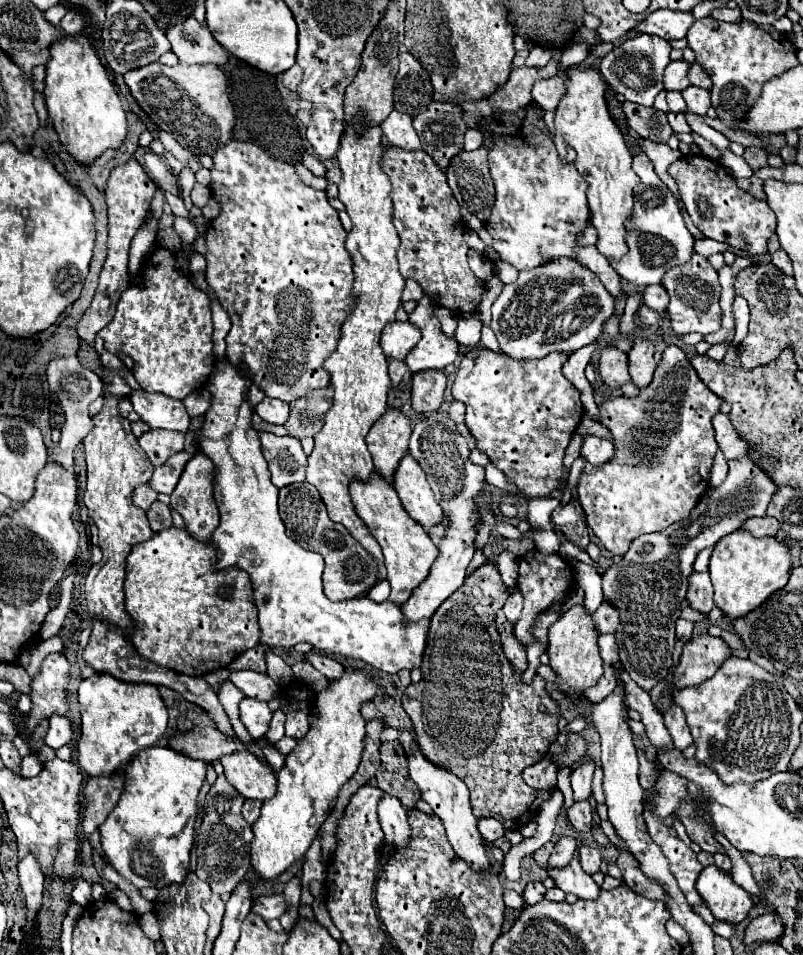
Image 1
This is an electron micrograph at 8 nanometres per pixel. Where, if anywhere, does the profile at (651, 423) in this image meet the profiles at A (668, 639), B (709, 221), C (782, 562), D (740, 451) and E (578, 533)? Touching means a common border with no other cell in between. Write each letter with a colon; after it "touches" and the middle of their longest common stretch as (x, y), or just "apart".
A: touches (661, 529)
B: apart
C: apart
D: touches (713, 430)
E: touches (583, 512)

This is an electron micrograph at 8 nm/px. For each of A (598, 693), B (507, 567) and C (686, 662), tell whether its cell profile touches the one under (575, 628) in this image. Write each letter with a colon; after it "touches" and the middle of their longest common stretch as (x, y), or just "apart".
A: touches (598, 680)
B: apart
C: apart

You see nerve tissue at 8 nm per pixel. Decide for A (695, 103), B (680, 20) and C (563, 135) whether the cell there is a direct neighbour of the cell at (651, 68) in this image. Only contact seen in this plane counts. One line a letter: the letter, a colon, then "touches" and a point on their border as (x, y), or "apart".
A: apart
B: touches (654, 34)
C: touches (601, 75)

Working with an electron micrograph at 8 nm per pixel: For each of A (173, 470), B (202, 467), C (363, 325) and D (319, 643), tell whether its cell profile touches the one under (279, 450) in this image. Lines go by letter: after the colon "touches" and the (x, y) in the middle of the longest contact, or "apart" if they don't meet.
A: apart
B: apart
C: touches (305, 468)
D: touches (266, 462)

